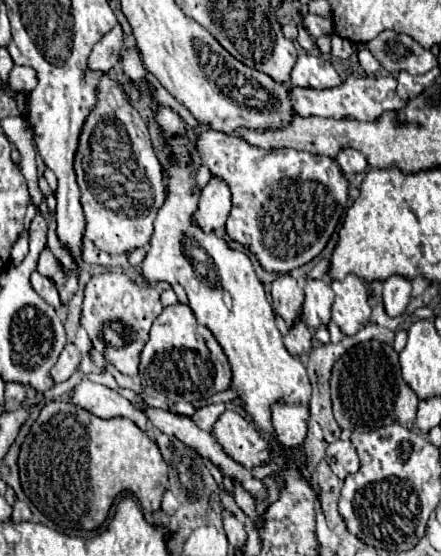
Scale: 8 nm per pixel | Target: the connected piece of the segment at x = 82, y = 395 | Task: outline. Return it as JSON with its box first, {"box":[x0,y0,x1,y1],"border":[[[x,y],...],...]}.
{"box":[72,380,148,430],"border":[[[82,380],[72,394],[72,402],[80,408],[86,408],[98,418],[130,418],[140,430],[146,430],[148,416],[136,408],[132,402],[128,402],[122,394],[116,390],[110,390],[104,384]]]}

